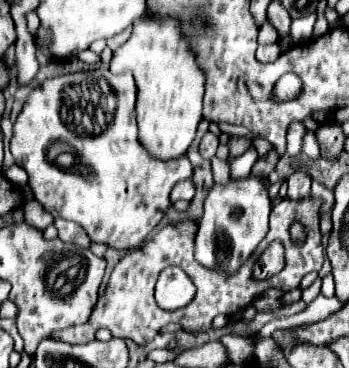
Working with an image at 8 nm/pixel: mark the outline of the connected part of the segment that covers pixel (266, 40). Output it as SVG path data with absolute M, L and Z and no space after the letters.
M266 20L258 32L258 42L260 44L274 44L278 40L278 32L274 30L274 26Z

